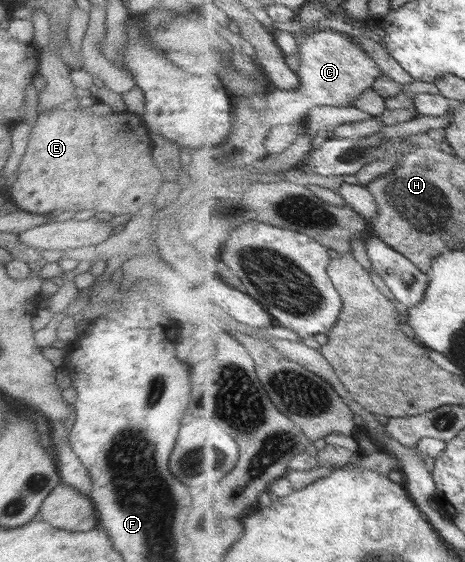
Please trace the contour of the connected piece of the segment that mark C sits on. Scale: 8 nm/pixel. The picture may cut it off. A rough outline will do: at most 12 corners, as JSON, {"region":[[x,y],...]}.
{"region":[[341,32],[301,49],[302,86],[275,88],[258,110],[272,129],[320,105],[352,106],[384,75]]}

